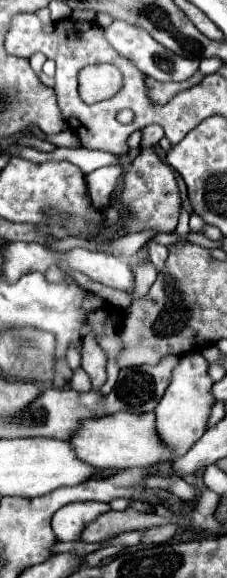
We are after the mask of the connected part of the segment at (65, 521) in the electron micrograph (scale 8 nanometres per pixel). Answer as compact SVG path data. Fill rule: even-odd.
M85 501L85 503L69 503L61 507L53 515L53 531L59 541L75 541L81 537L83 529L89 525L89 521L97 519L97 515L109 511L109 503L99 501Z

